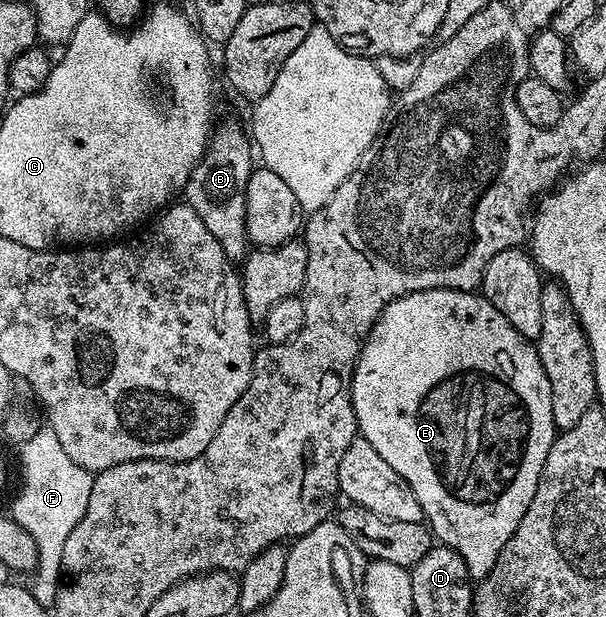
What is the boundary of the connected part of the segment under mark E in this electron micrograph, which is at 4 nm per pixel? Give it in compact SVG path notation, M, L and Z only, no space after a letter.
M427 289L416 291L410 295L391 301L381 310L381 315L375 325L369 330L369 337L361 344L361 352L353 370L353 384L349 386L351 401L357 418L357 429L360 438L371 441L375 453L399 473L399 477L415 493L415 501L425 514L424 522L433 532L438 544L449 547L463 557L469 570L470 580L480 581L487 577L497 560L497 554L511 541L515 529L519 529L519 521L523 521L523 513L527 513L527 505L535 497L535 489L539 485L539 477L543 473L543 465L551 453L551 445L558 434L551 409L551 381L547 381L547 373L543 369L543 361L539 361L536 346L530 340L524 339L487 301L485 296L477 291L456 291L455 289Z

